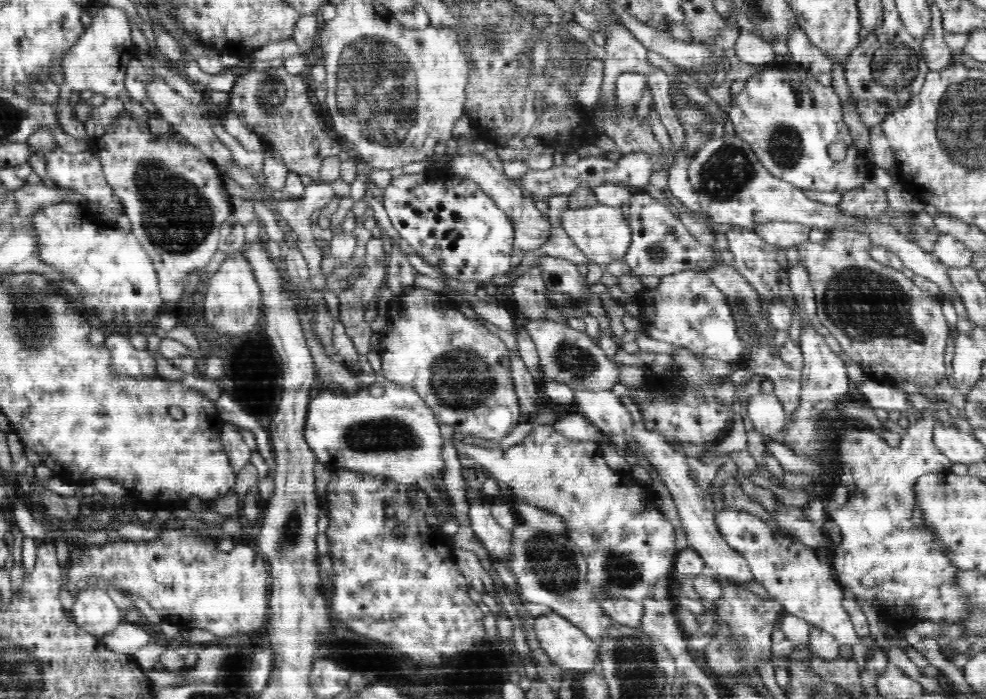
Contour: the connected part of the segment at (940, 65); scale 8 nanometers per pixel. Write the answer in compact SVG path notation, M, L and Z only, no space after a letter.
M929 3L931 8L930 33L922 40L922 52L930 71L939 71L952 64L953 51L944 40L943 18L936 3Z

